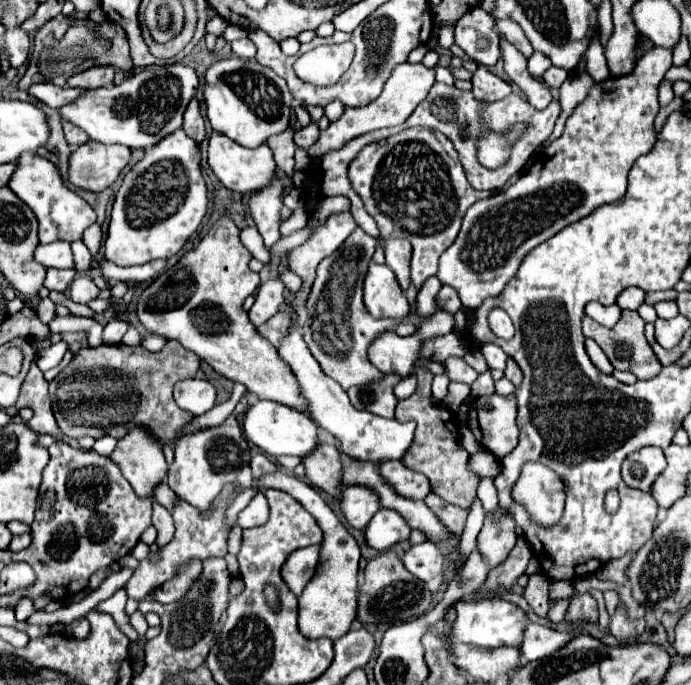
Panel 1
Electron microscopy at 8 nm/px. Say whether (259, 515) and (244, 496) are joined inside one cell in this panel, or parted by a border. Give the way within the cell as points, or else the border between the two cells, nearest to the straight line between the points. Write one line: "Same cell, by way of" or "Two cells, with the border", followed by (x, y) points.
Two cells, with the border (237, 524), (239, 512), (241, 510), (244, 510), (249, 505), (249, 502), (251, 502), (251, 500), (259, 492), (262, 491)

